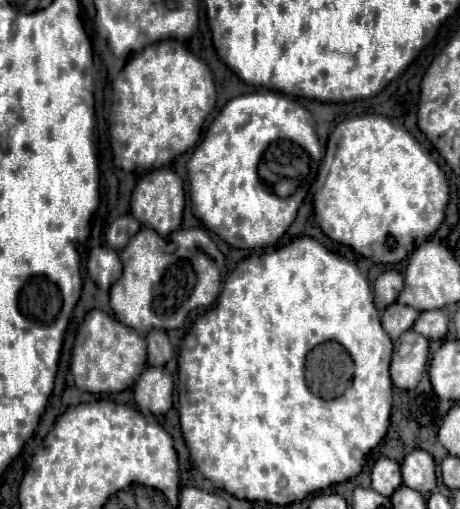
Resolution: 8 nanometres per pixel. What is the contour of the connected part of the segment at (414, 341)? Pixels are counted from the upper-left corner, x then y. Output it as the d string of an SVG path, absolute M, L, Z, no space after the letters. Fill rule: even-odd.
M409 330L395 342L393 362L391 362L391 380L397 388L413 390L427 364L429 356L429 342L427 338L419 336L417 332Z

